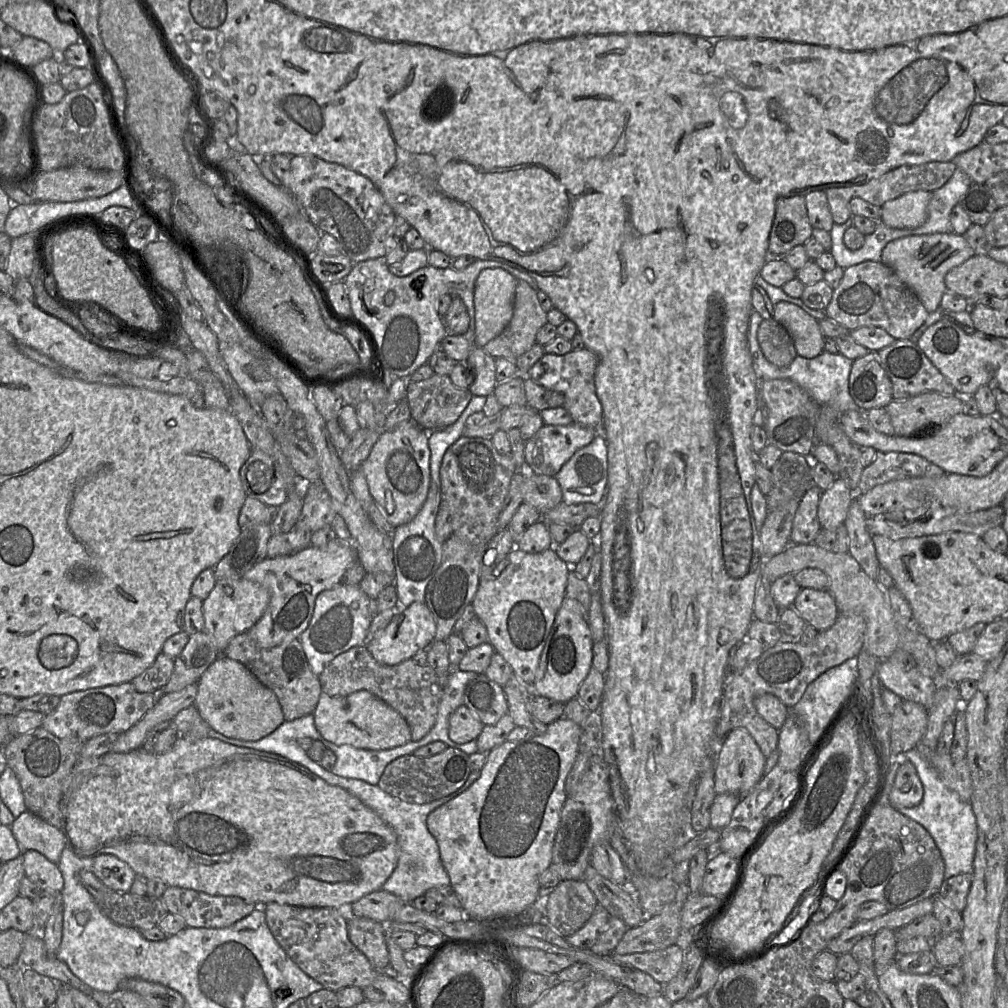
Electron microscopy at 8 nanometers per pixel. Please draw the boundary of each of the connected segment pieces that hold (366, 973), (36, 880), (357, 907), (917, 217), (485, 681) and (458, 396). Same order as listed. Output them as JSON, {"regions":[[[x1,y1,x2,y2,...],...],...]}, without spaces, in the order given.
{"regions":[[[276,902,267,903,263,907,267,926,277,943,305,974,320,983,324,989,336,992,350,986,363,988,378,976,379,972,367,957,351,943,347,919,338,908,299,907]],[[35,850,23,851,24,876,32,881,40,890,56,893,63,888,63,877,56,864]],[[384,890,374,891,351,904,351,914,377,922,394,919,394,915,405,905,396,895]],[[918,190,905,193,881,206,880,220,888,227,913,229,927,219,927,207,932,192]],[[478,674,466,685,463,704,484,726,495,724,508,712,503,687,490,680,485,674]],[[434,374,423,381,411,382,408,379,407,382,406,399,410,409,411,419,427,432,443,430,455,423,472,397,473,395,468,390,457,388,449,376]]]}

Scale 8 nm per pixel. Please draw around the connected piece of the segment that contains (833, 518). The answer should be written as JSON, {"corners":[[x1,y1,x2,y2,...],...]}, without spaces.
{"corners":[[838,477,828,489,822,491,817,507,822,529,833,529,844,524,855,493]]}

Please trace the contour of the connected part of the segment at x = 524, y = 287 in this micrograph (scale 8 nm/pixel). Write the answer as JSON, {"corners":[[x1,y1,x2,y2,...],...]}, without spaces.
{"corners":[[517,279,513,316,507,327,482,349,493,358,516,361,536,343,538,330,547,323,537,292,530,284]]}

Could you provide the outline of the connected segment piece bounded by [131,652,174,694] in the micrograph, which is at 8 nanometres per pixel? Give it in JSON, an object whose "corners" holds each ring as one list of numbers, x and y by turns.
{"corners":[[160,653,153,664,131,682,140,693,159,694,174,670,174,659]]}

